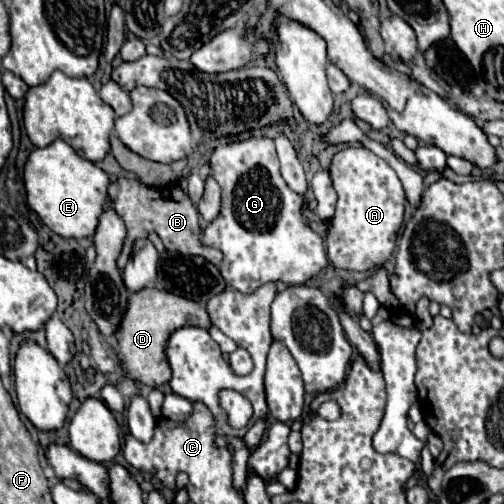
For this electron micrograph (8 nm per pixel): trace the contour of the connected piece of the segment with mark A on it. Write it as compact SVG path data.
M365 146L345 148L333 156L331 180L337 190L335 214L327 226L327 256L335 268L371 270L385 264L403 224L405 192L395 170Z

